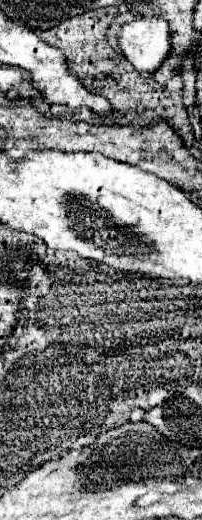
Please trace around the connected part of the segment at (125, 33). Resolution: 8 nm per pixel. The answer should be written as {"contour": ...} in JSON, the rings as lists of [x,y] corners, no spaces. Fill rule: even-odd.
{"contour":[[[135,18],[121,26],[117,38],[121,54],[137,72],[155,72],[169,56],[171,34],[163,18]]]}

